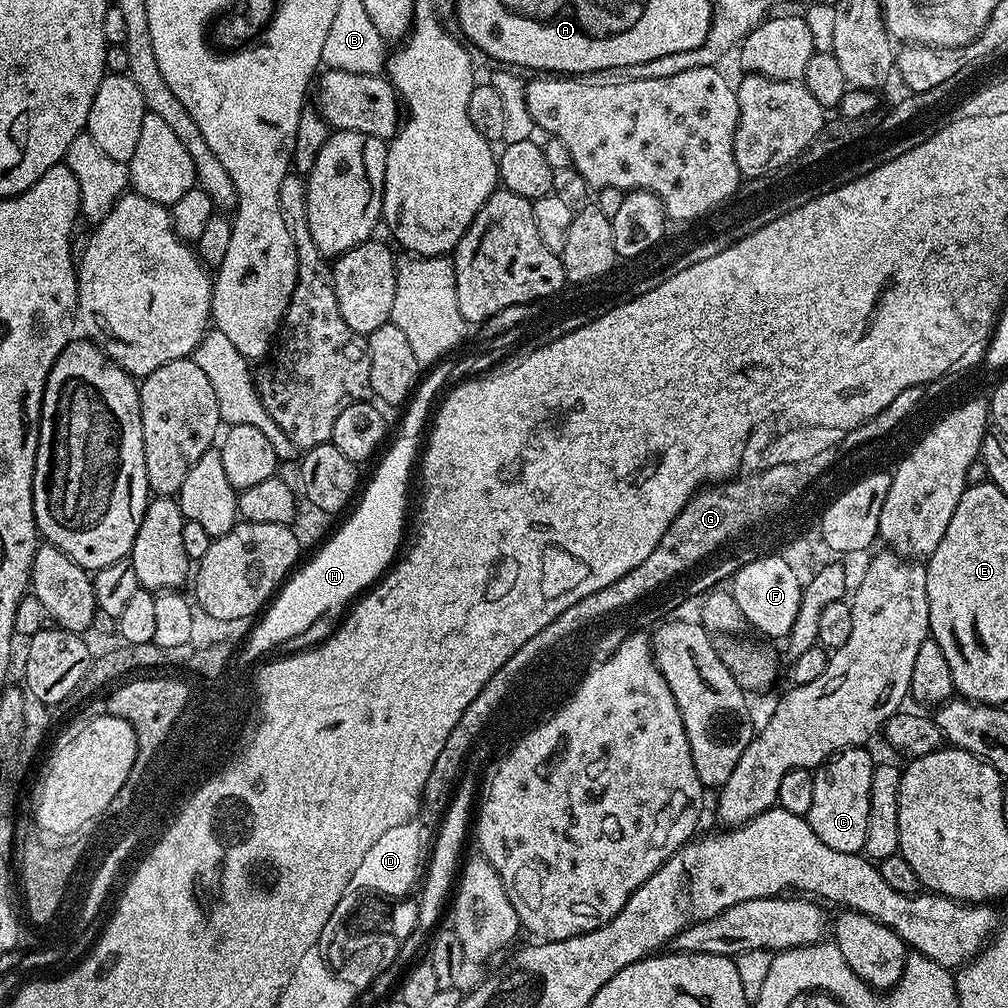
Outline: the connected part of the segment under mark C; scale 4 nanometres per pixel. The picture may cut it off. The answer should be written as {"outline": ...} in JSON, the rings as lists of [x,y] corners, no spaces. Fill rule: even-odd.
{"outline":[[[867,747],[842,748],[814,772],[814,798],[806,817],[808,825],[830,850],[863,853],[866,822],[870,822],[870,778],[876,764]]]}

